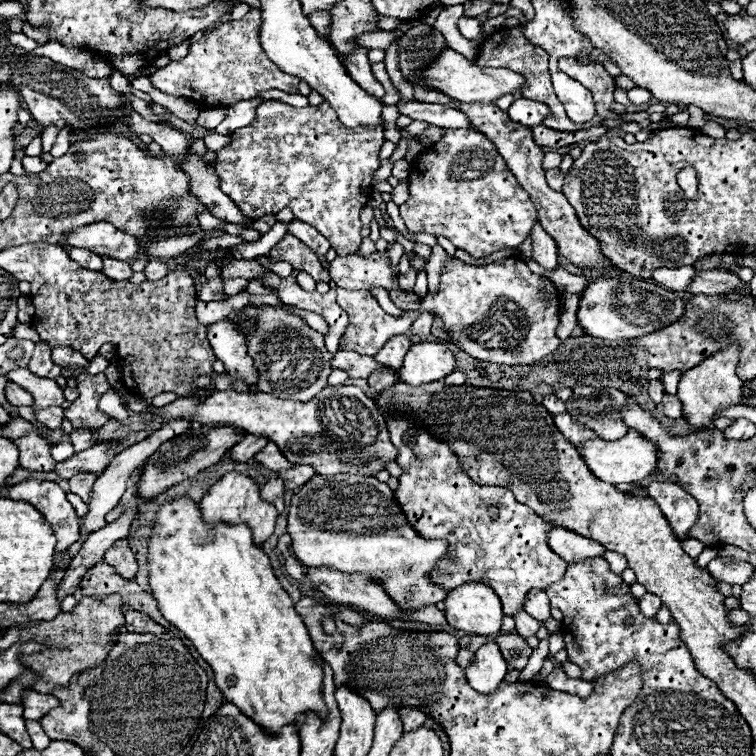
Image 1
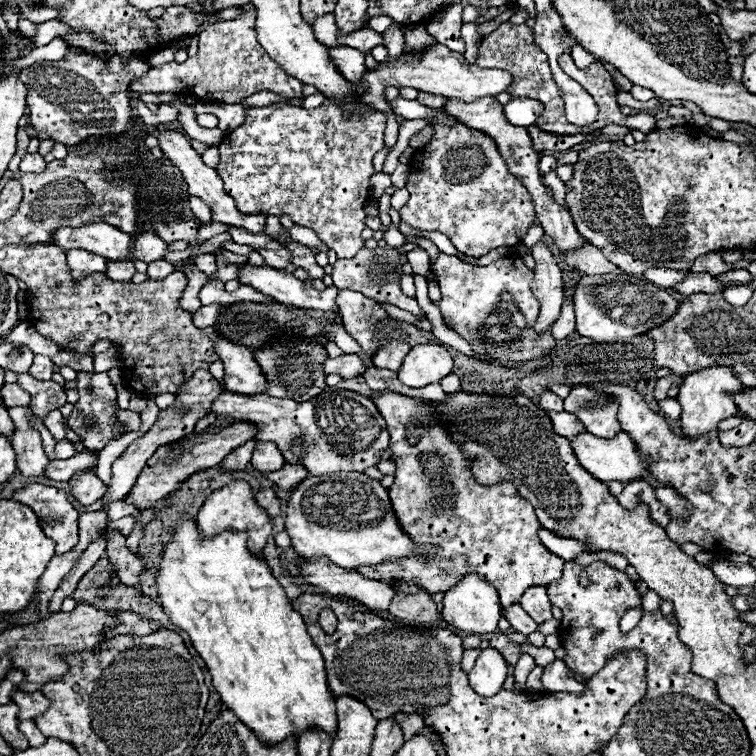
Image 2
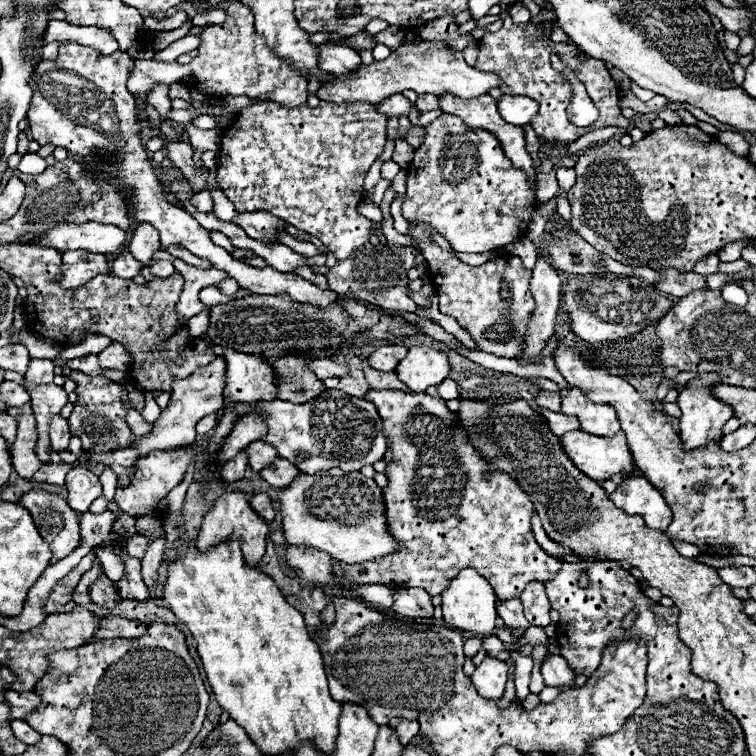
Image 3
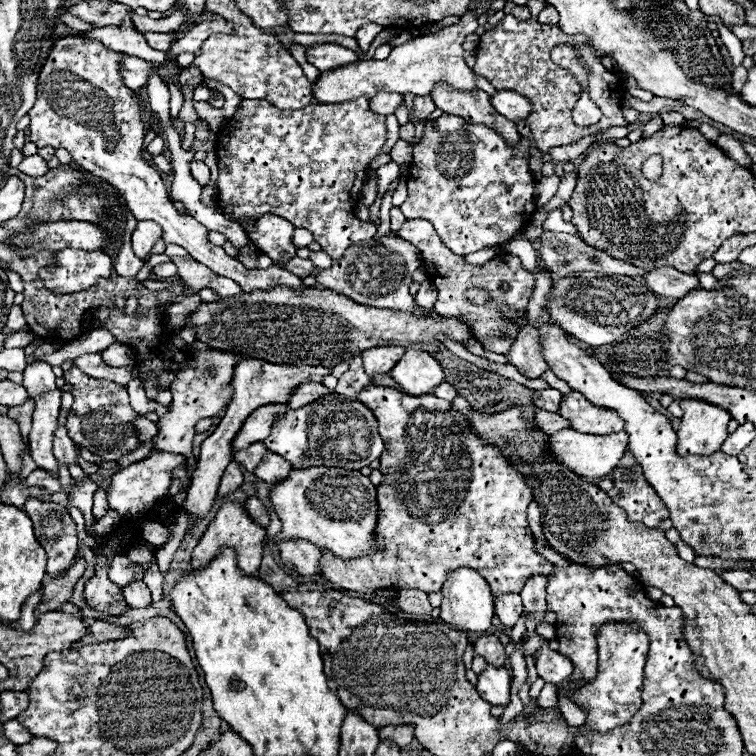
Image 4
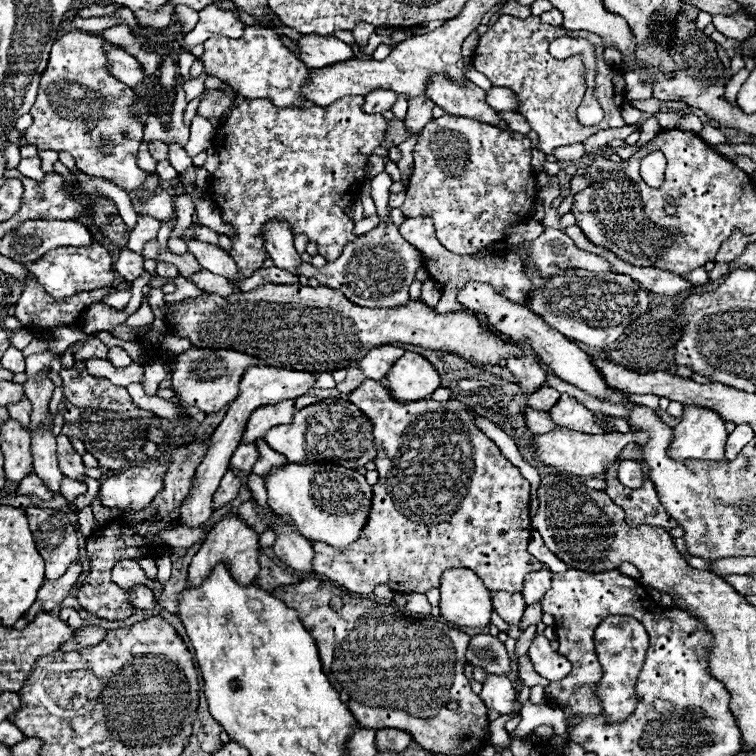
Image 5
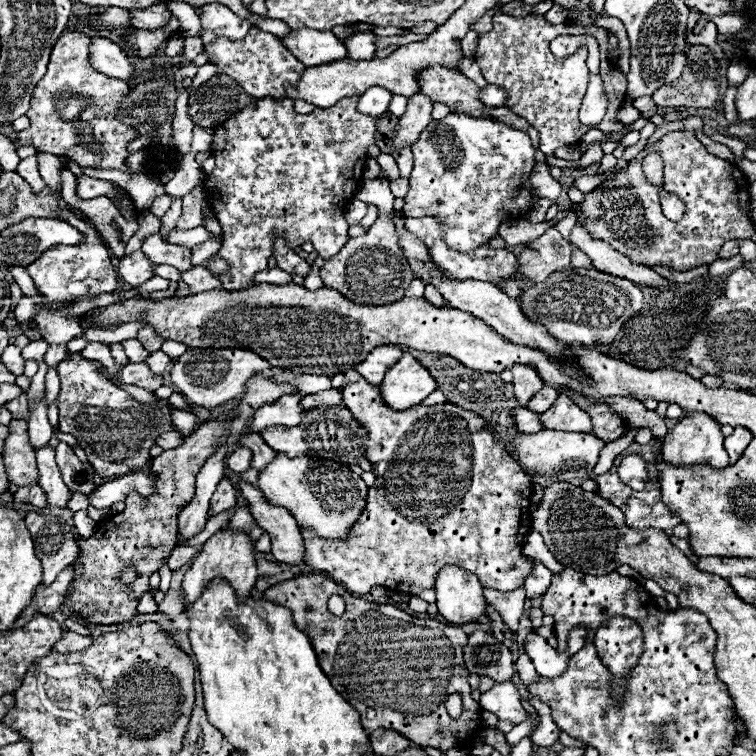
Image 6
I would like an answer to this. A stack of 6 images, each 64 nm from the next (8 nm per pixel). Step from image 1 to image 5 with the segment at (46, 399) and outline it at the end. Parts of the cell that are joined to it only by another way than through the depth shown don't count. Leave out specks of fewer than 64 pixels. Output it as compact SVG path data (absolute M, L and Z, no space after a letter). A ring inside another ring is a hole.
M52 432L32 434L32 454L34 454L34 470L40 474L42 482L54 496L60 496L62 472L56 460L56 438Z

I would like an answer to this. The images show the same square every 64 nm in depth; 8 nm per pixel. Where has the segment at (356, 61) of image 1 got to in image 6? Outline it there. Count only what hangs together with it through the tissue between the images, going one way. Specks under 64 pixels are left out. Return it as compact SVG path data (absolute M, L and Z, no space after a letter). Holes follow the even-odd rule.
M310 28L292 30L280 36L280 42L304 64L318 66L346 58L346 48L332 32L316 32Z

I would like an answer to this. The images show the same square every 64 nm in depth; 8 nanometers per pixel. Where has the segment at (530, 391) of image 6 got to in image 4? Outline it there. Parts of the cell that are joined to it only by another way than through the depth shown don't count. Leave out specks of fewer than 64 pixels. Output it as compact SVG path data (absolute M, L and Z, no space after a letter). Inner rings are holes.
M526 326L518 332L514 344L510 346L510 364L526 378L542 378L548 370L548 364L542 360L538 330L534 326Z

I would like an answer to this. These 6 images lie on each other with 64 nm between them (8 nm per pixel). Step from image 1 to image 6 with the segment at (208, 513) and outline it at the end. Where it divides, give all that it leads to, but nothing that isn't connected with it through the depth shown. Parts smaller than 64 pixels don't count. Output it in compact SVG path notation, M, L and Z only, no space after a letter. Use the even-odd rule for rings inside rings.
M228 528L216 532L216 536L212 536L204 546L200 556L192 562L190 570L184 574L182 580L182 596L184 596L184 606L192 606L196 598L200 598L200 592L204 592L208 588L210 582L214 582L216 578L222 578L224 582L228 582L236 596L240 598L240 602L244 598L250 596L254 584L256 584L256 560L254 560L254 544L248 540L248 536L244 532L232 534Z

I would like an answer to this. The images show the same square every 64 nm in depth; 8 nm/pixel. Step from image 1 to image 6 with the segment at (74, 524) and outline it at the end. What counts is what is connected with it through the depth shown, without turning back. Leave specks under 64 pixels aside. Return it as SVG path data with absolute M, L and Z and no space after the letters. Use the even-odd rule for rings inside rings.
M28 512L24 520L36 544L36 556L42 560L44 566L40 586L48 586L64 568L68 568L78 558L80 548L74 540L72 526L68 526L62 518L52 514Z

